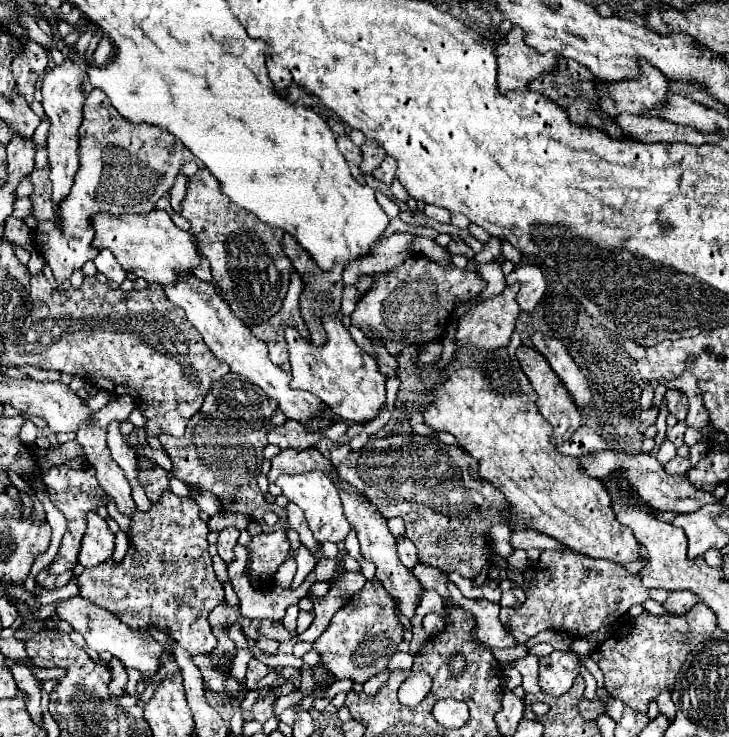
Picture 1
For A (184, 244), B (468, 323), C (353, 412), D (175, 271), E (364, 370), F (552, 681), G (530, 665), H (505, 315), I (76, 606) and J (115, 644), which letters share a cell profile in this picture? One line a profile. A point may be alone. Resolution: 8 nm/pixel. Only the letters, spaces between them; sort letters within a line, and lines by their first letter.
A D
B H
C E
F
G
I J

